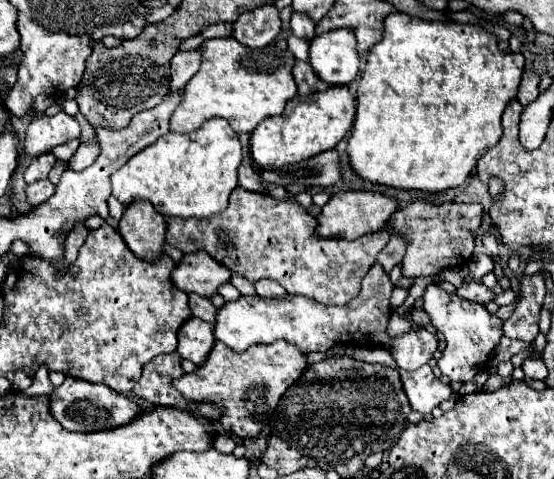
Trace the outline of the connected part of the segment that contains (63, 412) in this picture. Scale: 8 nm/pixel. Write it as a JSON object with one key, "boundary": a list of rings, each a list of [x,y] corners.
{"boundary":[[[77,379],[75,393],[61,393],[61,389],[55,389],[49,395],[49,413],[67,429],[67,431],[103,431],[111,427],[119,427],[119,423],[129,423],[143,411],[137,407],[131,399],[117,391],[109,391],[103,385],[89,383],[85,379]]]}

